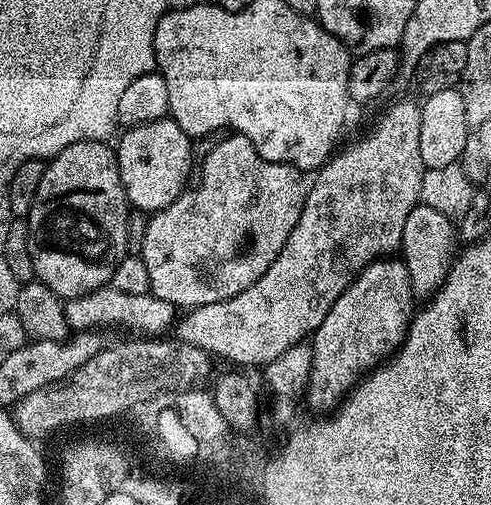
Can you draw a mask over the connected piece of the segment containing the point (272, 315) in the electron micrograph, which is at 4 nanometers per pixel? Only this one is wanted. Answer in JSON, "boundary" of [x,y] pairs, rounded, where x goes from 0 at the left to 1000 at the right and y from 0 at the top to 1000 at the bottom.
{"boundary":[[[804,200],[772,234],[764,240],[764,250],[741,267],[733,279],[723,279],[717,287],[707,287],[688,297],[666,321],[658,333],[640,345],[642,360],[631,360],[625,392],[617,404],[613,418],[613,434],[605,442],[605,450],[597,450],[597,457],[589,465],[589,473],[580,481],[580,489],[572,489],[572,497],[564,505],[564,513],[556,513],[556,521],[548,529],[548,537],[540,537],[540,545],[532,545],[532,552],[523,552],[523,560],[515,560],[507,568],[499,568],[499,576],[491,576],[483,584],[475,584],[475,592],[458,592],[450,600],[426,600],[411,604],[399,612],[379,614],[381,628],[363,638],[360,659],[363,673],[375,683],[391,683],[409,695],[430,701],[432,709],[454,715],[473,715],[468,719],[479,727],[495,727],[487,723],[527,723],[525,727],[542,727],[556,711],[564,711],[564,703],[580,703],[580,695],[589,695],[589,687],[611,681],[619,671],[631,669],[648,651],[650,642],[662,632],[662,624],[670,624],[670,616],[678,608],[678,600],[686,600],[686,592],[707,574],[719,560],[719,552],[735,539],[752,521],[770,517],[772,511],[802,503],[815,491],[819,481],[819,459],[823,455],[825,434],[833,428],[833,418],[853,404],[853,388],[857,386],[857,354],[864,347],[864,331],[857,323],[857,214],[851,206],[843,208],[837,200]]]}

